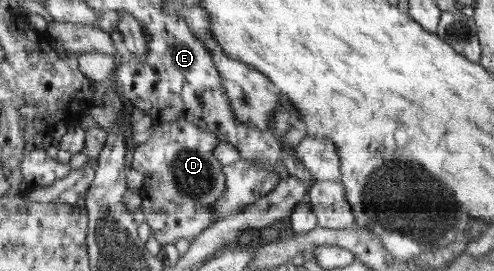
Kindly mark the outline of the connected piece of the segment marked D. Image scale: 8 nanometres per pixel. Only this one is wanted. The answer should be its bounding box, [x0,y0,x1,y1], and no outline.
[132,120,226,245]

